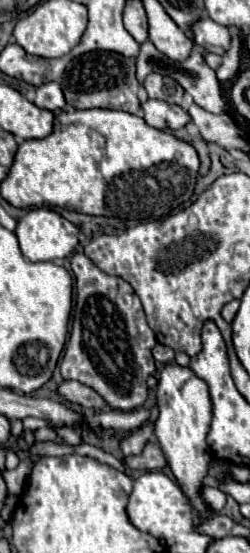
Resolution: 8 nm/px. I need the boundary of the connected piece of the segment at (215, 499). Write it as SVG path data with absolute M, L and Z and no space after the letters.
M204 487L202 495L208 501L208 505L212 507L212 511L220 511L224 507L224 503L226 503L226 495L218 487Z

